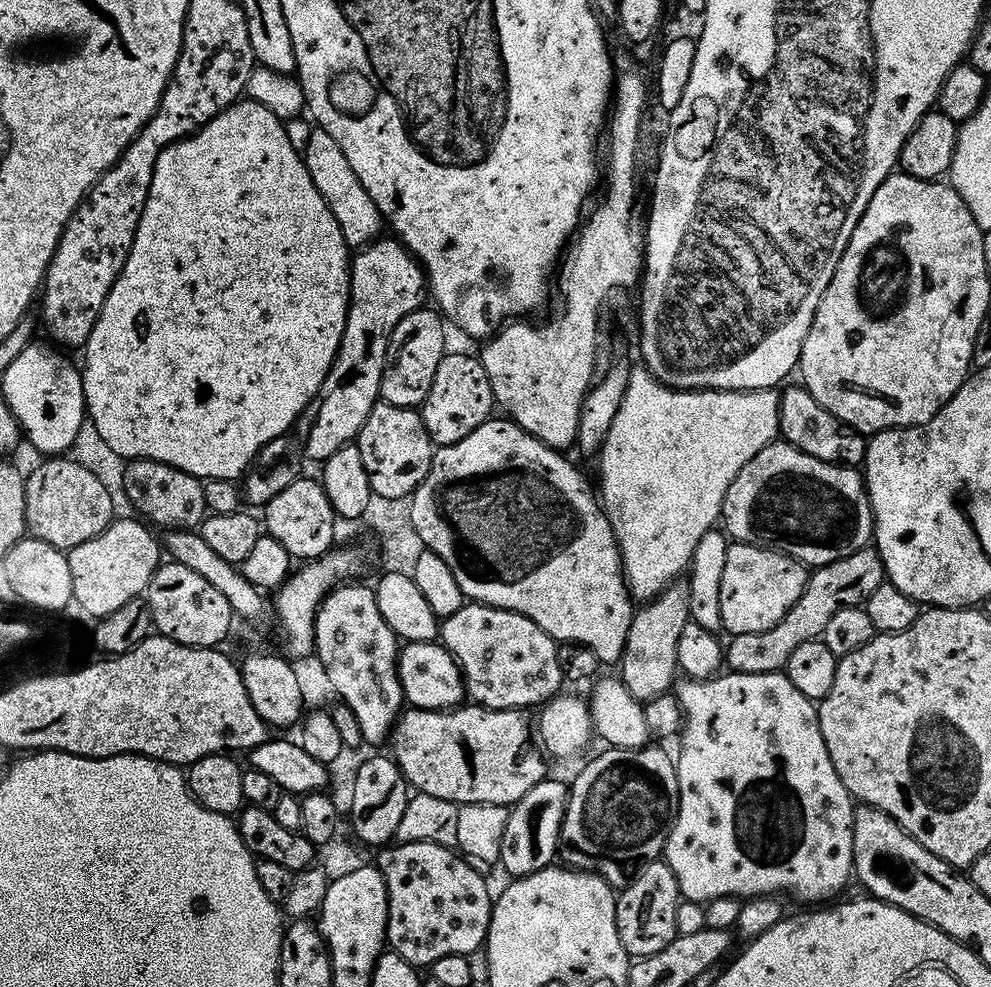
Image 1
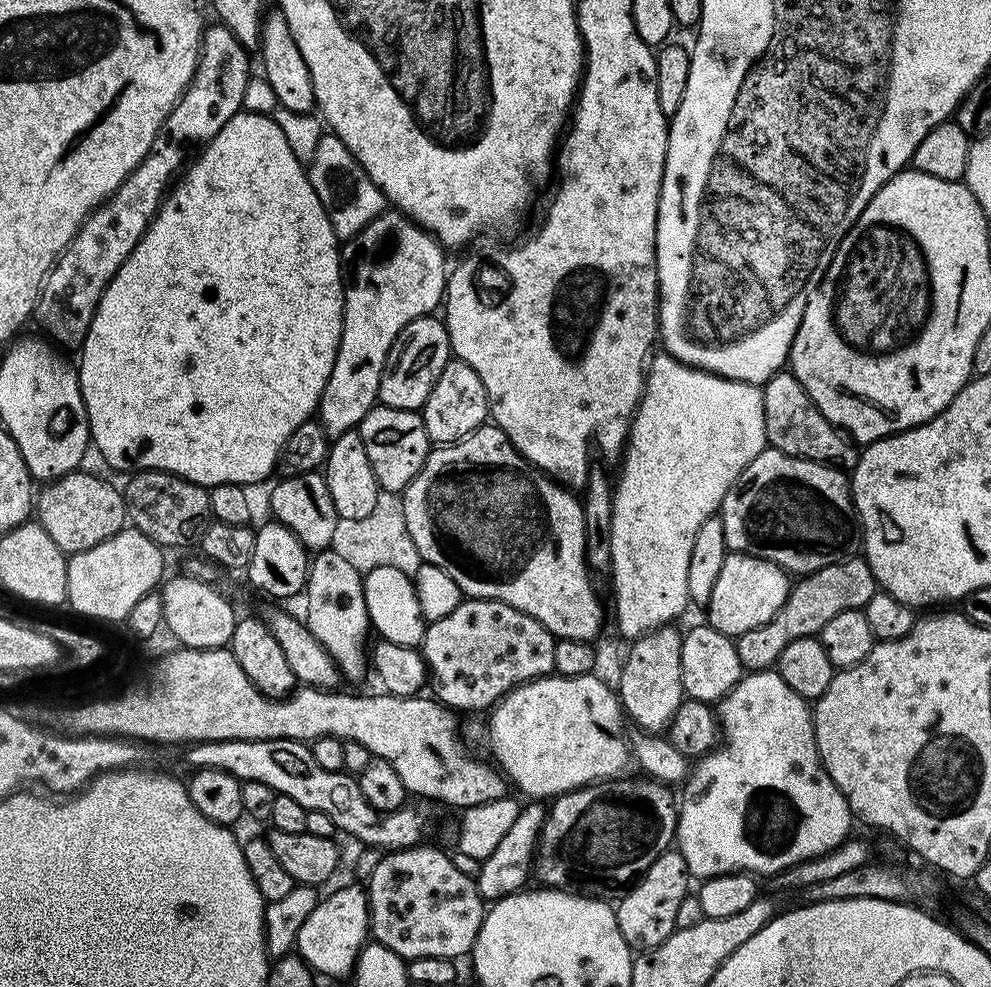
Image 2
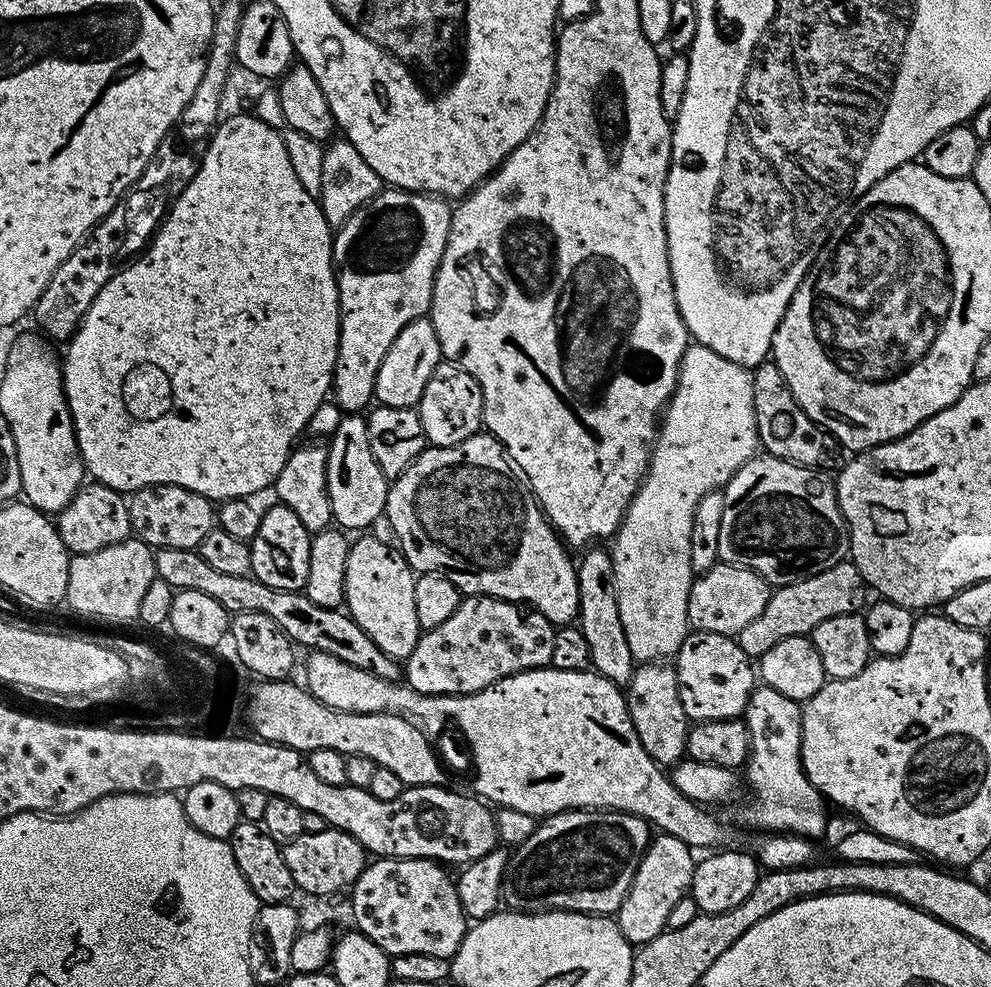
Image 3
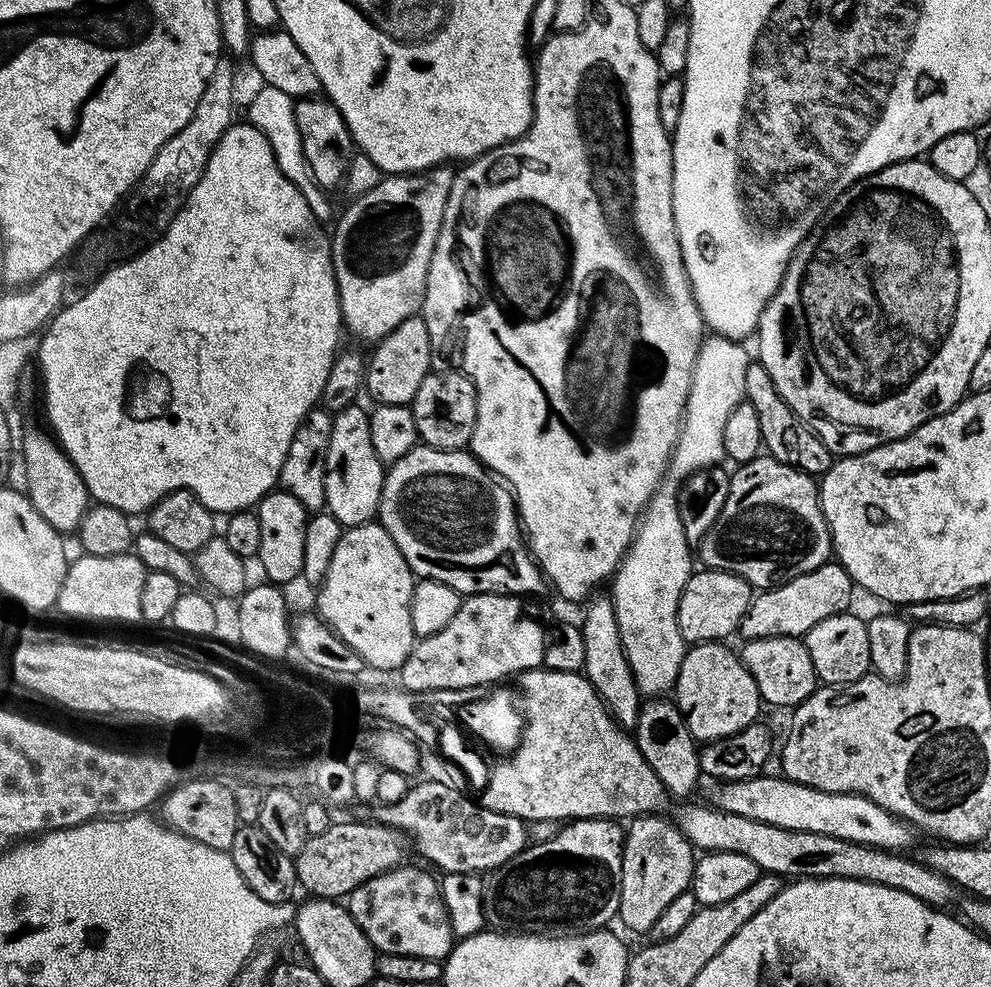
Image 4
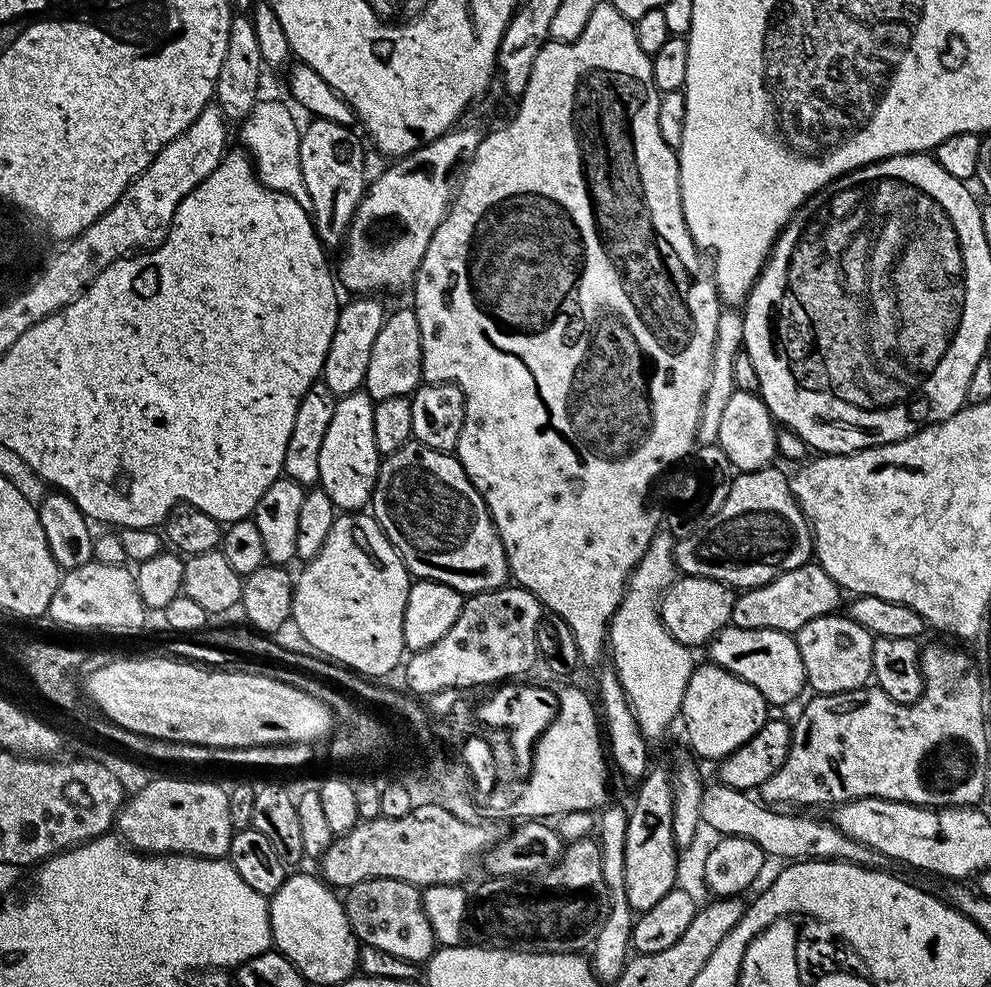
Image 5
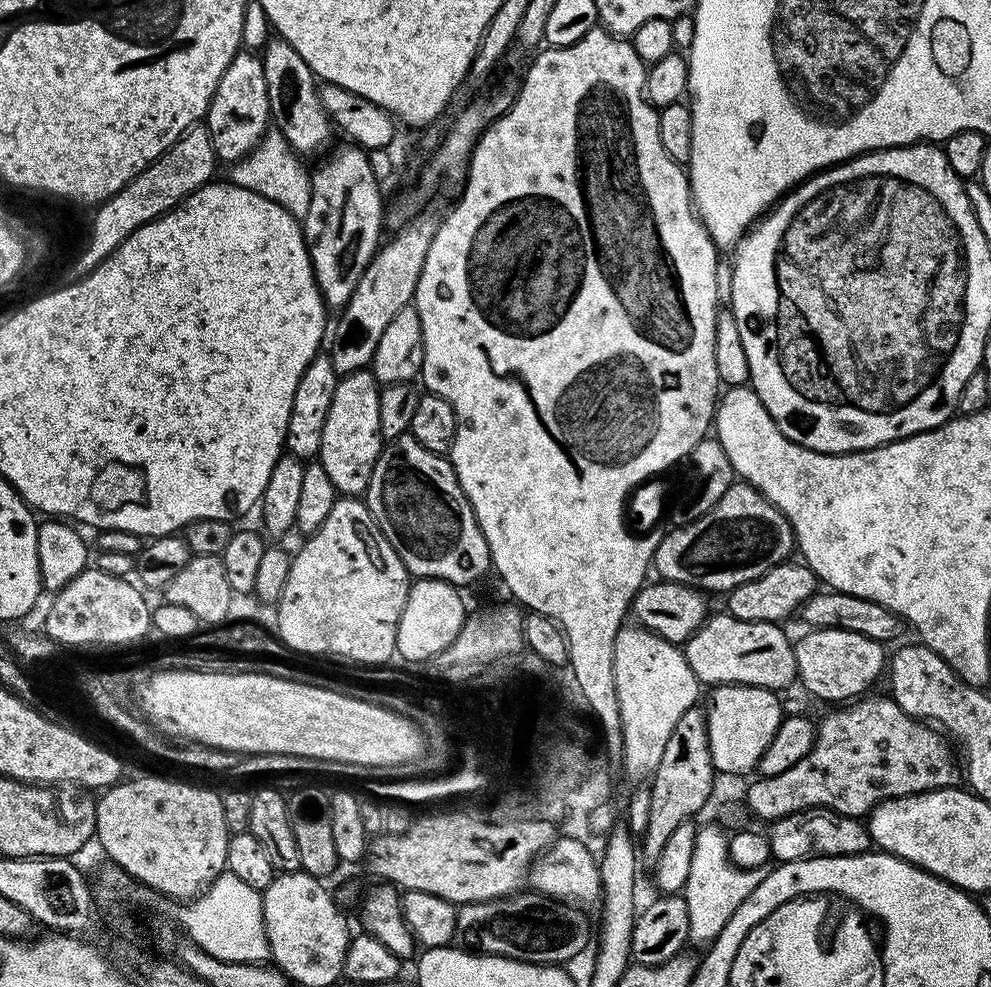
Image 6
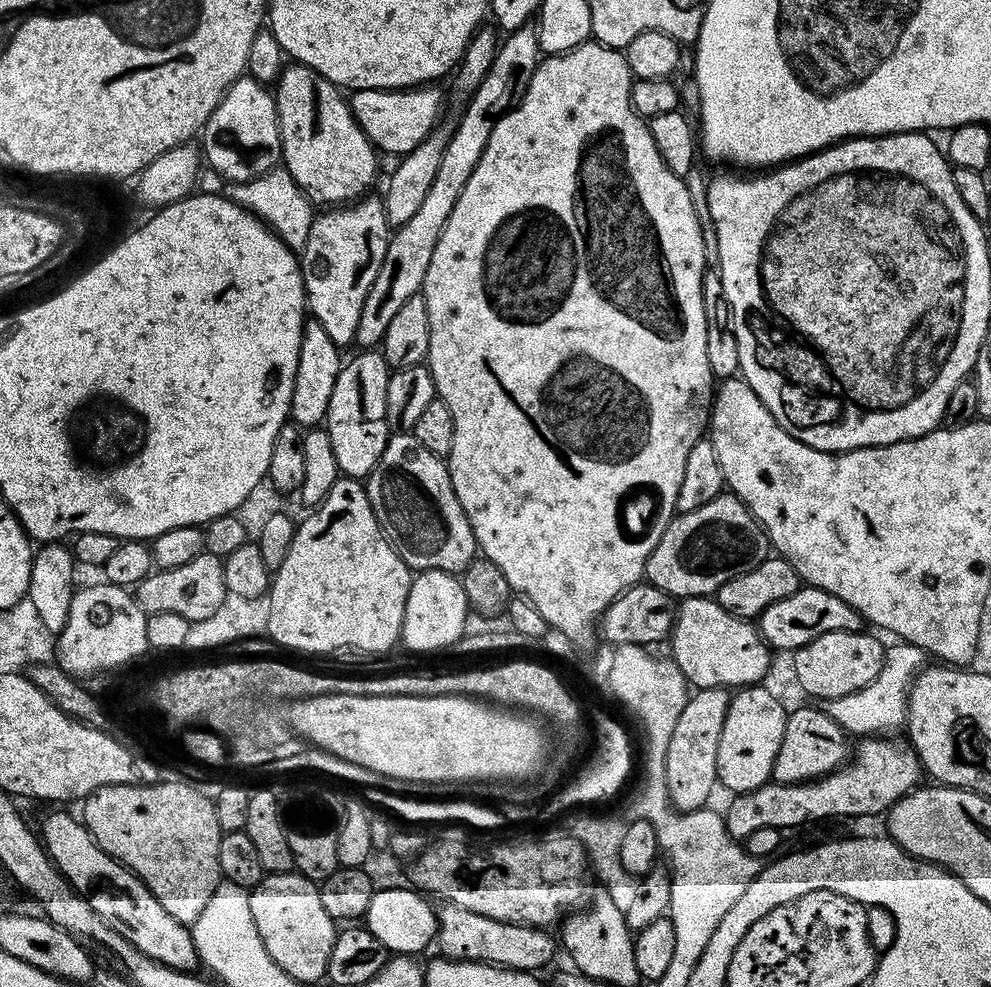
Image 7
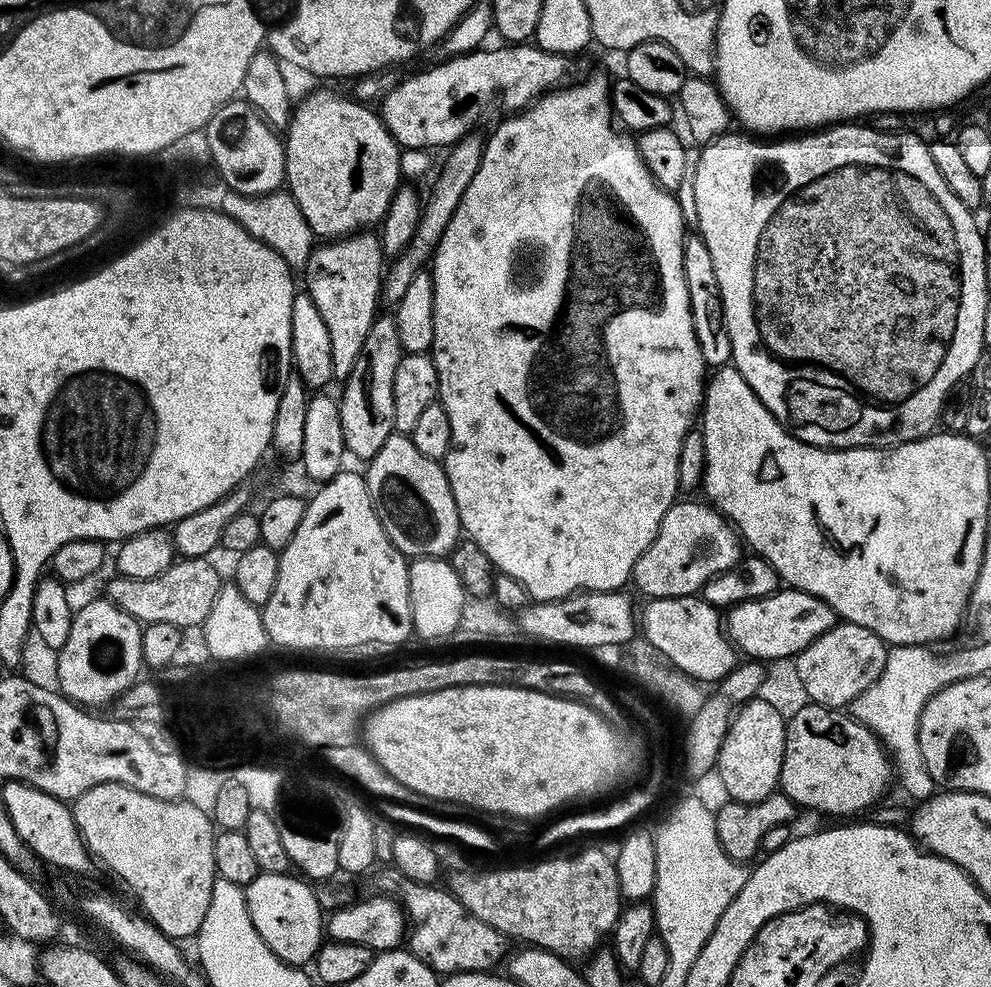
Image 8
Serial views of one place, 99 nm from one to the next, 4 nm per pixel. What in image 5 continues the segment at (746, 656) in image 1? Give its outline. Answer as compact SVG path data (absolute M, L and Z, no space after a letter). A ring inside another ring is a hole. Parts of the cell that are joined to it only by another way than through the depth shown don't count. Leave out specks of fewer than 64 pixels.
M809 562L798 570L786 570L778 574L770 582L757 588L745 588L737 595L732 611L731 627L742 630L778 630L795 634L806 626L806 622L814 622L814 618L822 618L835 613L842 597L841 588L834 578L826 574L819 564Z

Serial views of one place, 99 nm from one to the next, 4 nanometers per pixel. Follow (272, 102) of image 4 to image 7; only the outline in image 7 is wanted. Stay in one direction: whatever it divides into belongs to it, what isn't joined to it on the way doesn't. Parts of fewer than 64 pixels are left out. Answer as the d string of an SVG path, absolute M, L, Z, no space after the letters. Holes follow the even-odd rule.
M283 166L270 169L266 174L254 178L250 182L241 184L229 183L226 195L238 206L247 212L254 212L273 232L279 236L280 241L299 254L306 246L306 238L310 238L310 226L314 219L314 205L308 199L308 193L302 191L298 182Z

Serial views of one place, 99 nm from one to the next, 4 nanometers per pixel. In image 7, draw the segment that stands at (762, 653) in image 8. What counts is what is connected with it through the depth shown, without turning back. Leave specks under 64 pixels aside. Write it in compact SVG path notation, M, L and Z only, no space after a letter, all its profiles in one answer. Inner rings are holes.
M801 586L790 598L774 602L758 617L758 627L769 649L775 651L792 651L822 638L822 634L831 632L859 632L862 628L862 617L842 598L830 594L821 588Z

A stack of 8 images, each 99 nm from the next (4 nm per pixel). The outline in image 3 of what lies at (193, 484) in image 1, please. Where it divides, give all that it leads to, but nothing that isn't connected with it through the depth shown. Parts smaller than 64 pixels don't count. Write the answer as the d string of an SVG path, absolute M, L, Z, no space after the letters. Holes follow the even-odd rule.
M155 484L140 488L137 492L127 497L128 513L130 514L130 526L135 539L141 540L149 548L173 548L174 550L186 550L187 548L199 549L202 538L210 534L217 527L216 508L213 501L207 500L202 494L194 494L194 490L186 490L182 486L173 484Z

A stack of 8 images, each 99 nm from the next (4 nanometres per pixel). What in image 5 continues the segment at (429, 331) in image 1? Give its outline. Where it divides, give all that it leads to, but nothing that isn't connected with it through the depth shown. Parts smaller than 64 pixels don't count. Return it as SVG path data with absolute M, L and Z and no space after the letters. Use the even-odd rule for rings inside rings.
M415 307L389 311L384 318L378 338L374 338L374 350L370 350L370 366L366 366L364 388L373 402L399 396L411 397L420 387L422 370L422 330L418 330Z

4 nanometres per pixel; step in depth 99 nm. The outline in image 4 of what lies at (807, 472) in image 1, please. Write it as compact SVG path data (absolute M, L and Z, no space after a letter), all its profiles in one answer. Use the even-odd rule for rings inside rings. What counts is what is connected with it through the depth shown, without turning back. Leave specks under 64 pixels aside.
M767 454L757 455L756 459L746 461L746 463L739 465L735 470L737 472L733 471L731 473L732 481L730 482L730 494L726 494L726 506L722 506L722 514L718 514L718 522L714 522L714 526L702 537L698 545L698 560L699 563L701 560L701 565L704 568L733 572L752 585L753 589L763 590L775 588L776 585L784 584L787 580L793 580L802 574L810 574L810 570L818 570L818 566L829 563L833 559L832 534L828 531L828 523L822 514L820 490L817 481L813 477L807 476L802 470L798 470L794 466L778 462L773 456Z

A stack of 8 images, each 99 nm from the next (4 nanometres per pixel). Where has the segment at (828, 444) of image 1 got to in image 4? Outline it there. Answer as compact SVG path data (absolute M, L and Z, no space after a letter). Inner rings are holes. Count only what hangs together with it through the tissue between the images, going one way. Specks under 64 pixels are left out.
M758 362L749 363L746 370L744 398L747 404L754 406L754 414L758 418L760 442L766 449L767 455L773 456L778 462L794 466L813 478L819 478L830 470L834 462L834 453L813 434L807 424L796 417L790 406L786 406L770 374L766 374L766 370Z

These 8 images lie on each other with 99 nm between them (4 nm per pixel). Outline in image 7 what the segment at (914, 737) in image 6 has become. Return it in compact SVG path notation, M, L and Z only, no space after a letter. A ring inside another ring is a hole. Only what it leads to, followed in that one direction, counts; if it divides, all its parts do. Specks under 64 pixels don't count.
M869 735L867 738L861 739L860 745L855 745L854 751L851 753L850 762L845 763L843 766L836 769L835 772L830 772L826 776L821 776L818 780L805 780L802 784L778 784L775 782L769 782L763 784L761 788L756 788L752 792L742 792L736 794L730 805L728 813L723 815L724 825L726 830L730 833L735 840L741 842L748 839L750 834L754 834L754 830L762 830L763 828L779 828L781 830L787 830L787 828L796 828L799 824L808 824L811 820L828 820L831 816L876 816L879 814L887 813L888 809L892 805L897 804L903 796L908 795L909 792L913 791L921 783L920 776L922 777L922 769L920 766L920 759L917 758L915 750L912 749L911 744L905 742L903 739L890 740L894 738L885 738L883 735Z

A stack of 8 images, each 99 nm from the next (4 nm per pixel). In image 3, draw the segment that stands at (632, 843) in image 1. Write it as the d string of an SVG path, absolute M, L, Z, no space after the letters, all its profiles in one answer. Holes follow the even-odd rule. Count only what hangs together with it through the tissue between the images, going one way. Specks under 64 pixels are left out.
M574 808L571 812L559 812L553 816L543 817L537 823L532 835L521 844L515 845L511 849L508 858L508 870L506 873L507 887L512 887L512 892L516 896L507 897L506 904L509 909L518 912L587 912L590 916L608 916L619 912L630 886L634 882L634 874L640 865L640 859L644 857L644 852L650 843L650 825L648 821L640 816L635 816L629 812L614 812L611 810L593 810L590 808Z

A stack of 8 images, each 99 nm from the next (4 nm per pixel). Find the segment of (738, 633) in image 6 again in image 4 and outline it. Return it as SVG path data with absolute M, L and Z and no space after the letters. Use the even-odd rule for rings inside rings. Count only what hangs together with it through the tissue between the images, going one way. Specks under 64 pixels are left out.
M795 636L758 638L743 641L742 647L744 649L739 649L738 655L746 670L750 670L765 705L777 704L780 708L791 710L816 691L818 681L814 662L810 662L810 650L806 650L803 639Z

